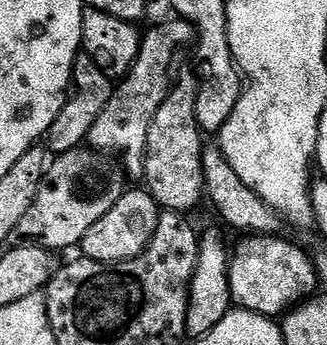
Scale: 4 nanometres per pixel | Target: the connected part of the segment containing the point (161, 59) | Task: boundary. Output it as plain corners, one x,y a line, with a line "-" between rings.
184,21
176,22
165,23
162,27
153,27
149,32
144,32
135,65
125,78
113,87
107,109
103,109
103,113
99,113
99,121
91,125
88,146
94,151
108,153
113,157
121,155
120,162
130,180
140,180
144,176
147,133
151,129
151,121
155,121
155,113
159,113
159,105
163,105
171,90
169,66
180,47
188,48
194,42
195,32
192,25

